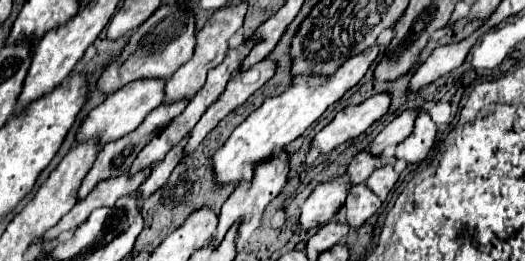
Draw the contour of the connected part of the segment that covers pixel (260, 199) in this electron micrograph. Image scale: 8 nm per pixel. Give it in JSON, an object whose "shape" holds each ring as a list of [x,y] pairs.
{"shape":[[[279,151],[277,155],[269,157],[265,163],[259,163],[259,165],[255,167],[255,171],[253,171],[253,179],[251,179],[249,183],[239,183],[239,185],[235,187],[235,191],[229,195],[229,199],[223,203],[221,215],[219,215],[219,227],[217,227],[217,233],[215,233],[215,237],[213,237],[213,243],[215,243],[215,245],[221,243],[221,239],[225,237],[225,233],[229,231],[229,227],[231,227],[237,219],[247,221],[251,215],[263,213],[263,209],[267,207],[267,203],[269,203],[271,199],[275,199],[275,197],[281,193],[281,189],[283,189],[283,185],[285,185],[285,181],[287,181],[287,173],[289,173],[289,153],[287,153],[287,151]]]}

